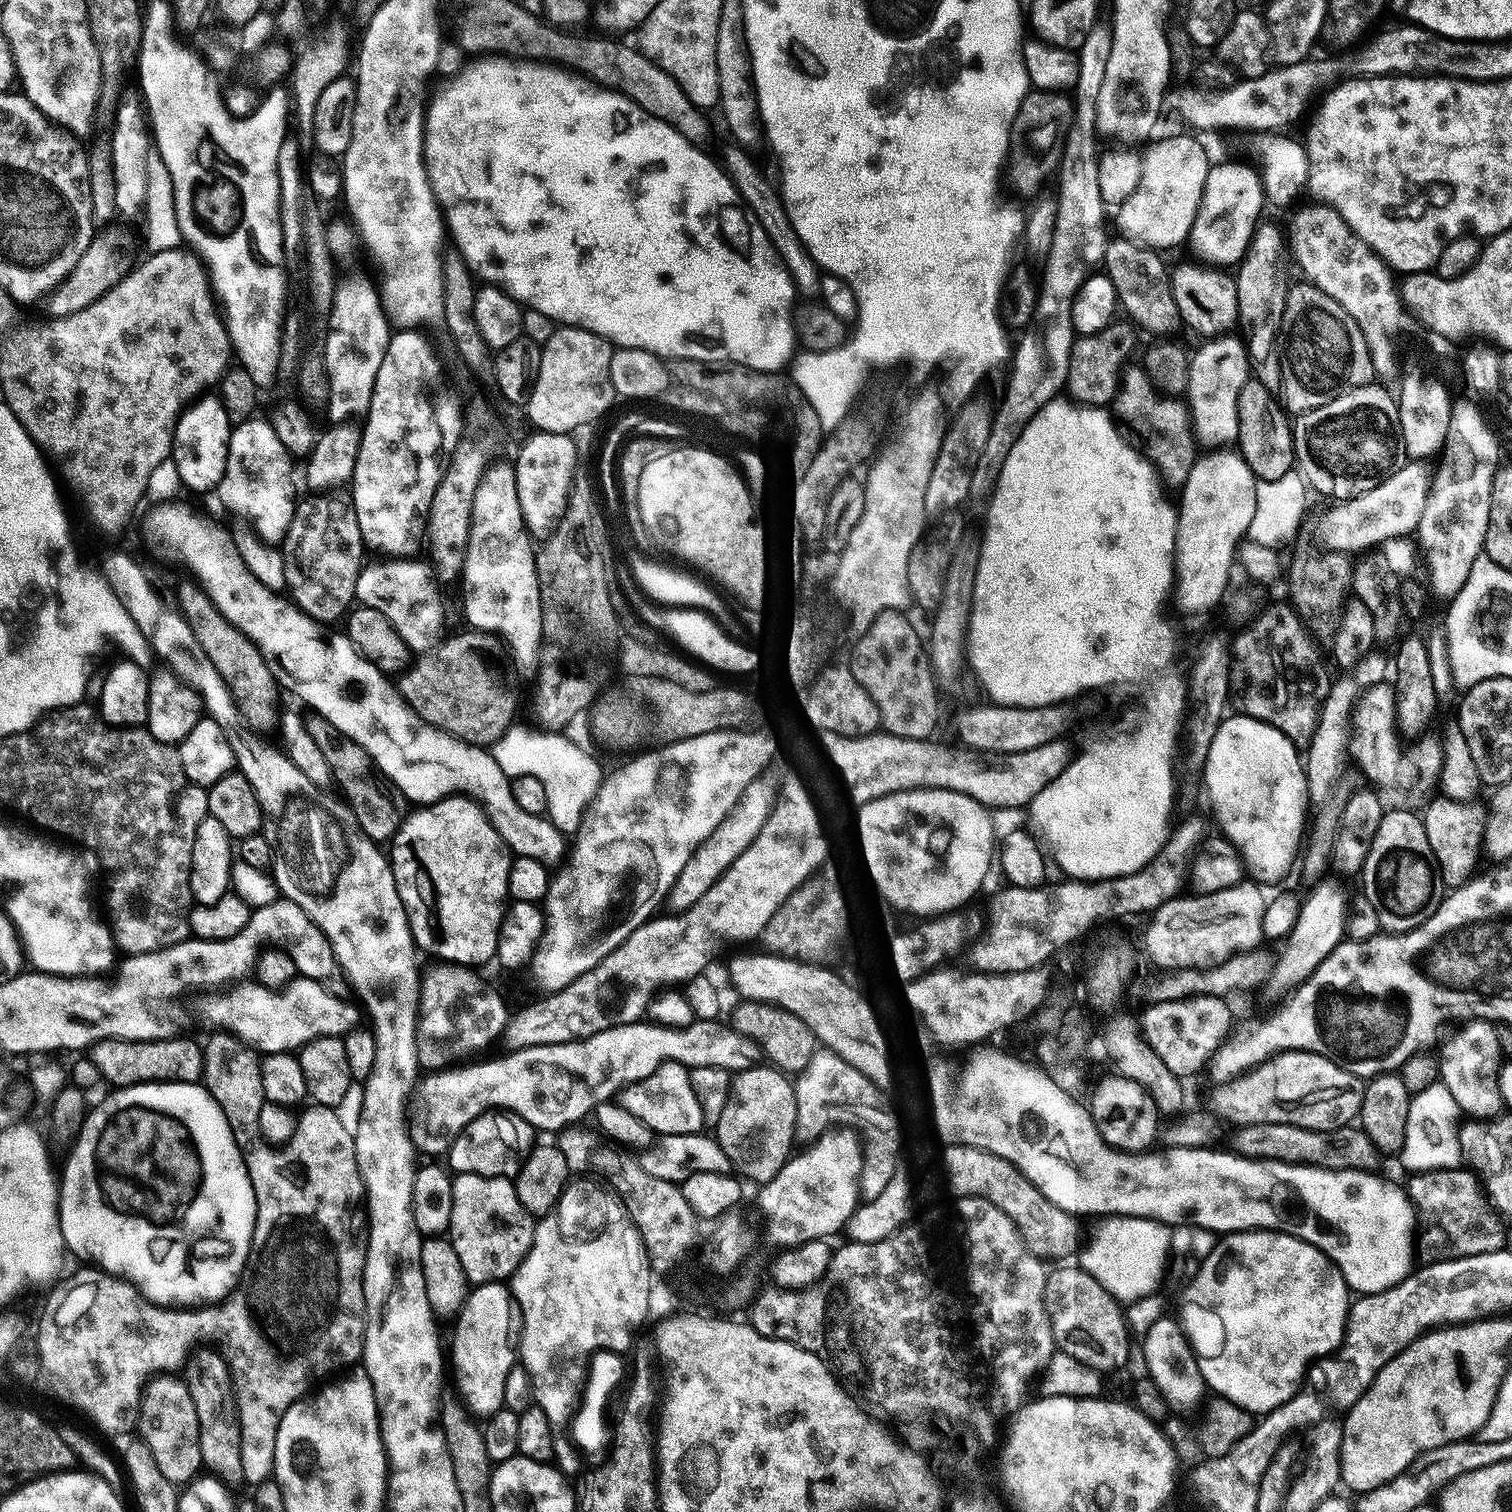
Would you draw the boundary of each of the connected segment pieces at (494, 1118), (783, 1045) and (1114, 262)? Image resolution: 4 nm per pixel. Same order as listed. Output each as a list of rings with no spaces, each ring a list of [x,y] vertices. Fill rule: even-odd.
[[[489,1110],[474,1118],[456,1135],[456,1141],[446,1153],[446,1164],[453,1173],[478,1174],[479,1176],[507,1176],[515,1178],[534,1147],[534,1130],[521,1116],[503,1110]]]
[[[741,999],[739,1003],[732,1012],[731,1028],[745,1040],[751,1040],[769,1065],[779,1068],[785,1074],[799,1074],[818,1050],[816,1035],[808,1029],[806,1022],[777,1004],[745,999]]]
[[[1124,234],[1109,239],[1106,250],[1104,251],[1104,259],[1102,261],[1103,271],[1111,277],[1117,288],[1119,303],[1129,312],[1130,315],[1140,318],[1152,332],[1164,332],[1167,328],[1172,328],[1176,324],[1176,315],[1179,314],[1178,297],[1172,293],[1172,277],[1170,275],[1169,265],[1164,265],[1164,260],[1159,251],[1146,248],[1142,244],[1137,244],[1135,240],[1131,240]]]

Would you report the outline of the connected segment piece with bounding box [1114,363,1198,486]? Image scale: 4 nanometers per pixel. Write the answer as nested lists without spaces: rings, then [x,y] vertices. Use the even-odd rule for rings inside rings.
[[[1131,364],[1123,369],[1120,378],[1120,386],[1114,401],[1115,415],[1129,433],[1132,431],[1144,443],[1143,455],[1158,469],[1163,483],[1184,486],[1190,478],[1194,462],[1198,459],[1198,441],[1189,405],[1176,396],[1163,396],[1152,381],[1153,373],[1145,365],[1144,369],[1140,364]]]

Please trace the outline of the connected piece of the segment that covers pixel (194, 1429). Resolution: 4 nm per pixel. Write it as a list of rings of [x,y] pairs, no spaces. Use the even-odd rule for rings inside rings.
[[[157,1374],[144,1386],[144,1395],[140,1398],[140,1412],[136,1416],[134,1425],[135,1431],[138,1430],[139,1439],[143,1440],[144,1445],[150,1450],[154,1458],[154,1463],[158,1465],[158,1470],[162,1470],[162,1478],[166,1482],[177,1486],[187,1485],[196,1479],[201,1471],[200,1463],[200,1423],[196,1413],[196,1403],[190,1398],[187,1383],[183,1379],[175,1380],[167,1374]]]

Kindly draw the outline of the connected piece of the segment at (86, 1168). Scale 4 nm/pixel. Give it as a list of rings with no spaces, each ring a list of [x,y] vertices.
[[[172,1082],[167,1086],[139,1086],[132,1084],[128,1088],[117,1087],[113,1096],[108,1096],[104,1100],[104,1104],[100,1104],[96,1108],[96,1112],[89,1111],[86,1119],[80,1126],[79,1135],[72,1141],[70,1147],[67,1149],[69,1154],[64,1160],[64,1173],[59,1173],[59,1181],[62,1183],[62,1191],[58,1196],[58,1223],[60,1231],[64,1237],[64,1247],[70,1250],[76,1256],[89,1256],[91,1263],[99,1269],[107,1272],[108,1275],[114,1277],[123,1277],[128,1283],[136,1287],[136,1291],[140,1293],[144,1299],[149,1300],[151,1304],[158,1304],[161,1306],[196,1306],[204,1305],[211,1306],[224,1299],[225,1296],[231,1293],[232,1289],[236,1287],[236,1281],[240,1275],[242,1267],[241,1261],[247,1257],[248,1253],[252,1250],[252,1234],[254,1226],[256,1225],[256,1195],[254,1194],[254,1186],[248,1177],[248,1168],[244,1165],[244,1154],[240,1151],[239,1146],[236,1144],[232,1131],[229,1128],[229,1123],[225,1120],[225,1115],[214,1098],[208,1095],[208,1089],[200,1082]]]

